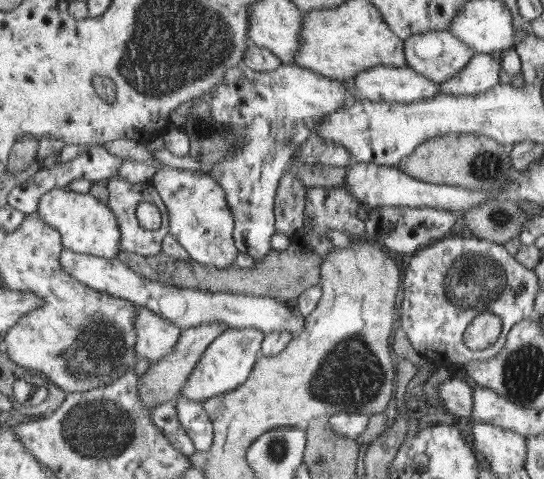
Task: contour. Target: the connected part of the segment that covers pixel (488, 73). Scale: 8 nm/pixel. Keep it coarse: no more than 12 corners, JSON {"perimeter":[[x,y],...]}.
{"perimeter":[[475,54],[469,66],[440,84],[457,96],[495,89],[500,55]]}

